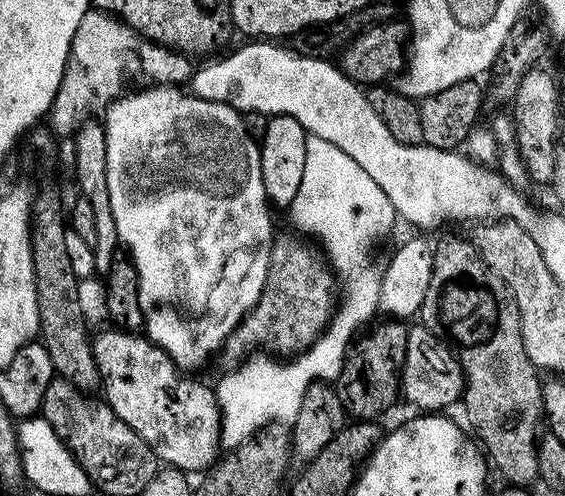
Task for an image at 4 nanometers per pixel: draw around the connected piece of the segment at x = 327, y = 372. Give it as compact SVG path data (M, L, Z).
M310 137L306 141L300 193L296 193L288 215L294 218L295 232L311 235L306 236L311 240L318 239L317 246L324 252L340 284L340 298L334 318L307 351L289 361L279 361L266 353L255 354L216 383L218 409L222 413L220 443L226 449L239 447L245 439L251 439L271 425L293 424L309 387L319 381L337 380L356 336L371 322L373 315L379 314L383 268L374 264L374 246L393 229L396 220L394 206L384 189L380 189L344 149Z

